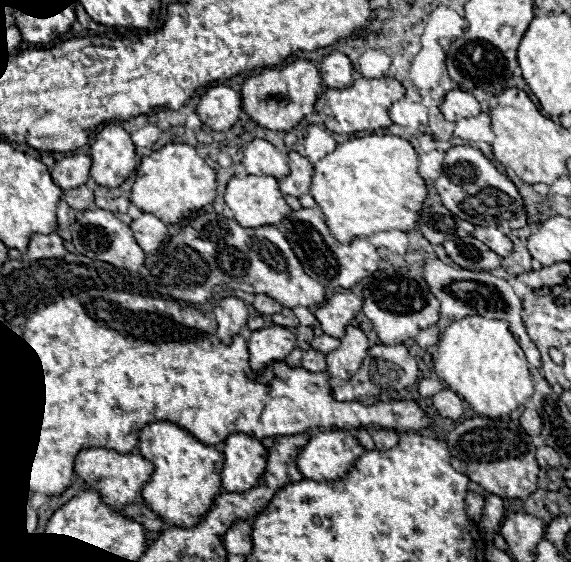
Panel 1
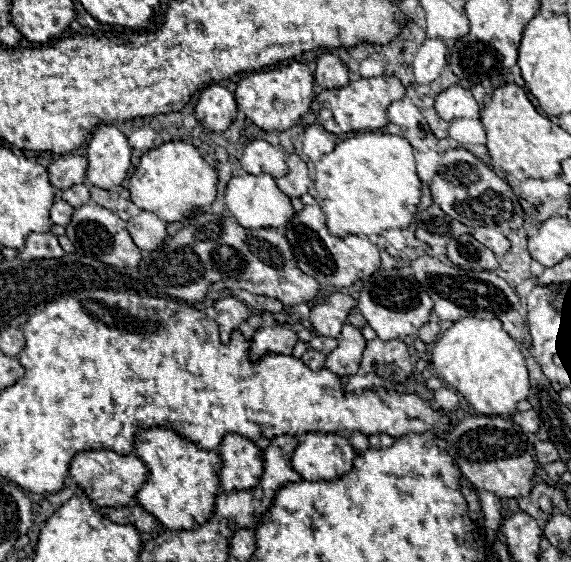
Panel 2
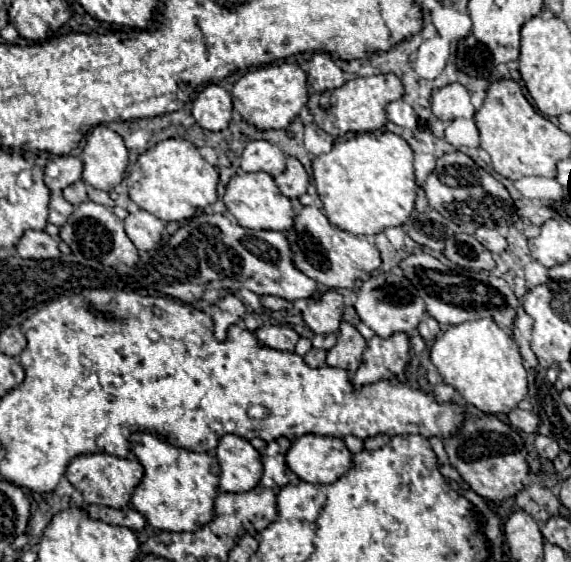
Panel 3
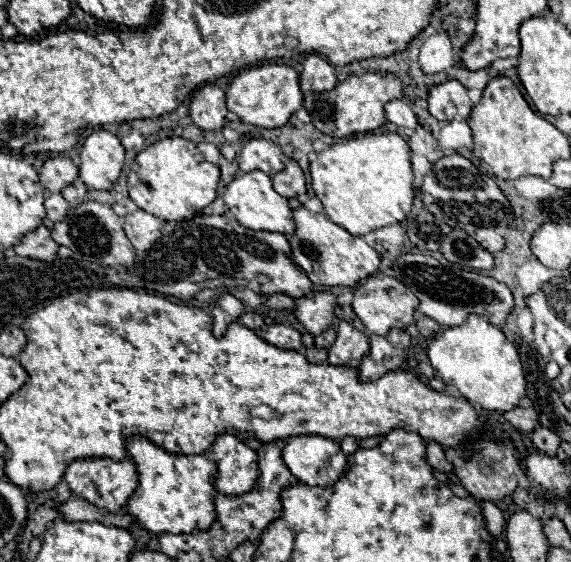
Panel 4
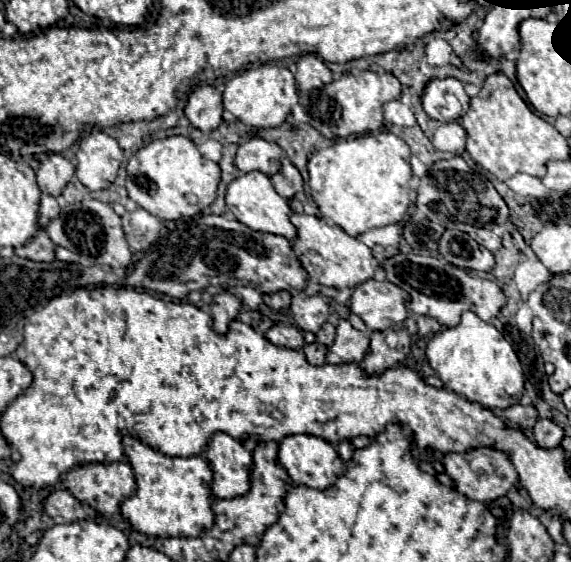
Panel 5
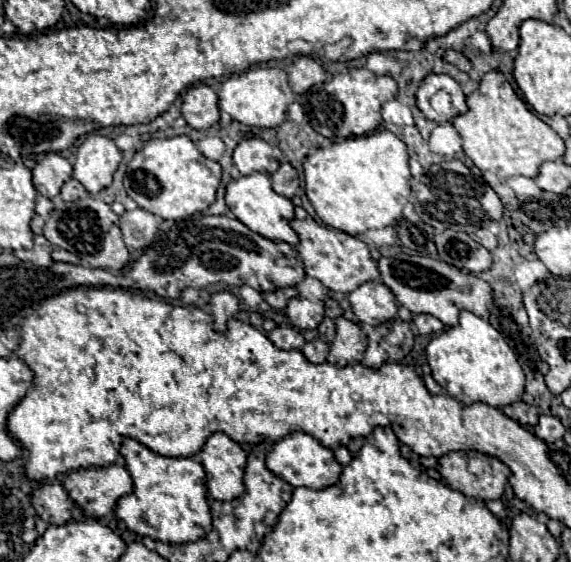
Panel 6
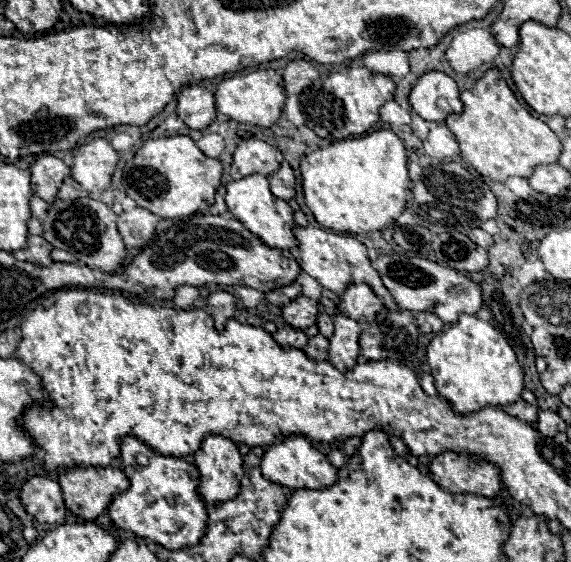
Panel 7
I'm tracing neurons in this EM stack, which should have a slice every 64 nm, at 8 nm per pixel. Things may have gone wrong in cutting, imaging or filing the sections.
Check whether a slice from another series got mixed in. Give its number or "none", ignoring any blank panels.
none

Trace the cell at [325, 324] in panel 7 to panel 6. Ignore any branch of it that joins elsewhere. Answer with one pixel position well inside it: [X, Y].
[327, 330]

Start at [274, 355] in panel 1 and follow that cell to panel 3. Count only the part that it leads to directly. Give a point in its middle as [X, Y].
[281, 338]

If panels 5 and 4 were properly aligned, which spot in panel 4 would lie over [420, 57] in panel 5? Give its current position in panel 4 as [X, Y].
[420, 57]

